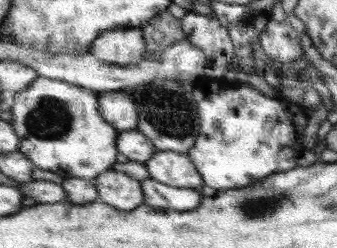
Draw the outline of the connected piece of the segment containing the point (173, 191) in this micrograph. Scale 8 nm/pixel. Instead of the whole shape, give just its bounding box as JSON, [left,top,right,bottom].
[141,179,202,211]

